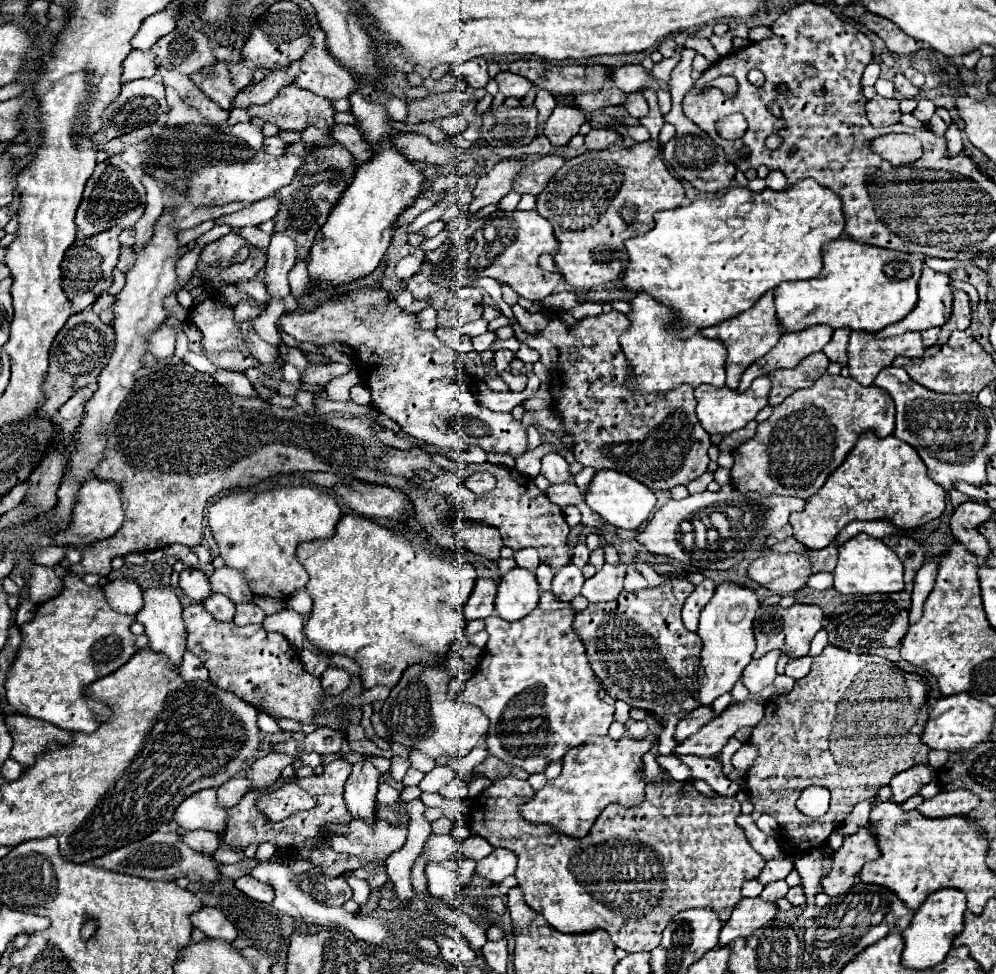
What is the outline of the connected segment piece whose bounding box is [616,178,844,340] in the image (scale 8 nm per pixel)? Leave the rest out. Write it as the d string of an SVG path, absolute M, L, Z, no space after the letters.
M806 178L806 180L800 180L798 184L790 186L788 190L784 192L774 192L774 190L764 190L762 194L754 194L750 192L748 188L730 188L724 196L720 198L712 198L712 200L696 200L692 204L688 204L686 208L680 206L676 210L662 210L656 214L656 226L642 234L642 236L636 236L636 238L630 238L624 246L626 246L626 252L628 252L628 264L622 268L622 278L618 280L618 286L620 290L624 292L630 292L630 294L640 294L640 292L646 292L650 294L658 304L670 308L674 314L676 314L676 320L678 320L678 326L676 326L676 338L680 340L686 340L690 336L694 336L698 330L702 328L708 328L708 326L716 326L724 320L730 320L734 316L738 316L740 312L746 312L748 308L752 308L752 304L768 290L776 288L780 282L794 282L794 280L810 280L810 278L816 278L818 272L822 270L822 246L830 240L836 240L844 230L844 216L842 216L842 200L830 190L830 188L824 188L820 186L818 182L814 182L812 178Z

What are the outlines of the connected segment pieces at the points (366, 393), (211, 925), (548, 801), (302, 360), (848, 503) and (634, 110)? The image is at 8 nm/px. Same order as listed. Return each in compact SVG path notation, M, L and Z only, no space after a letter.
M356 384L356 386L350 390L350 400L356 402L356 404L370 404L370 390L364 388L362 384Z
M204 906L202 910L194 912L190 916L194 928L202 930L208 938L220 938L220 940L236 940L238 932L232 926L232 922L218 910L218 908L208 908Z
M604 736L600 742L572 748L568 754L564 754L562 774L548 780L544 788L536 790L534 796L520 806L522 818L530 824L548 824L554 832L570 838L584 838L608 804L640 804L644 798L644 782L640 780L642 754L652 746L652 738L644 738L642 742L622 738L620 742L614 742Z
M280 344L278 346L280 350L280 356L284 358L284 362L292 364L298 368L298 372L304 372L304 368L308 366L308 358L302 354L300 348L292 348L292 346L286 346L286 344Z
M864 432L840 468L828 476L824 488L806 502L802 512L790 516L790 524L800 544L810 550L822 550L852 520L888 520L898 528L922 528L944 512L944 494L944 488L928 478L926 464L910 444L896 436L878 438L872 432Z
M632 92L632 94L626 98L624 108L626 108L628 114L634 116L634 118L642 118L642 116L648 114L648 102L644 100L642 92Z

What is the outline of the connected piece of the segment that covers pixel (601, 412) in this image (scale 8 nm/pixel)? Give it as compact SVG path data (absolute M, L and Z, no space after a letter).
M608 312L592 318L580 320L576 326L568 326L562 322L558 314L544 328L542 336L548 338L558 348L558 364L550 370L550 392L552 404L562 420L562 428L574 440L574 458L582 466L592 466L594 470L618 470L624 472L650 490L670 490L678 484L690 484L694 478L702 476L710 464L708 448L710 436L700 428L696 420L696 400L694 390L684 384L684 388L676 388L670 394L640 394L632 396L632 392L624 392L624 354L620 352L620 332L628 328L628 318L622 312Z

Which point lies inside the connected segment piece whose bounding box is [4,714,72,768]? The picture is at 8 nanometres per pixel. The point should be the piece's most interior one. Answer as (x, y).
(30, 735)

